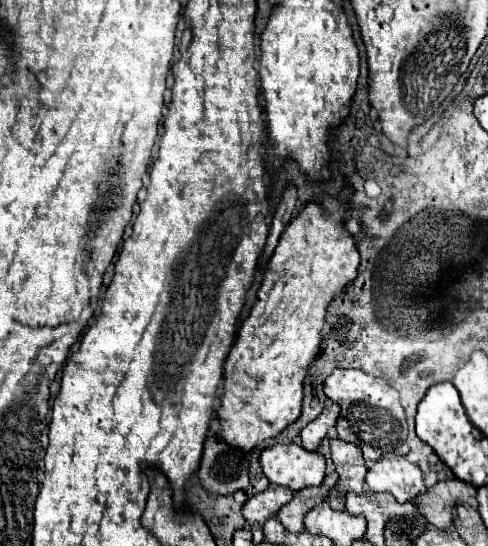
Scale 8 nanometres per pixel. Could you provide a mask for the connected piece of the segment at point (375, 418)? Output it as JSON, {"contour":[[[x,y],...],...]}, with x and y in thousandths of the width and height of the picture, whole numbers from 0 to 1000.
{"contour":[[[686,678],[666,700],[662,714],[670,729],[699,744],[699,762],[691,766],[695,802],[736,817],[752,846],[768,846],[781,835],[809,828],[834,802],[830,751],[818,740],[818,722],[785,700],[785,692],[760,692],[740,678]]]}

